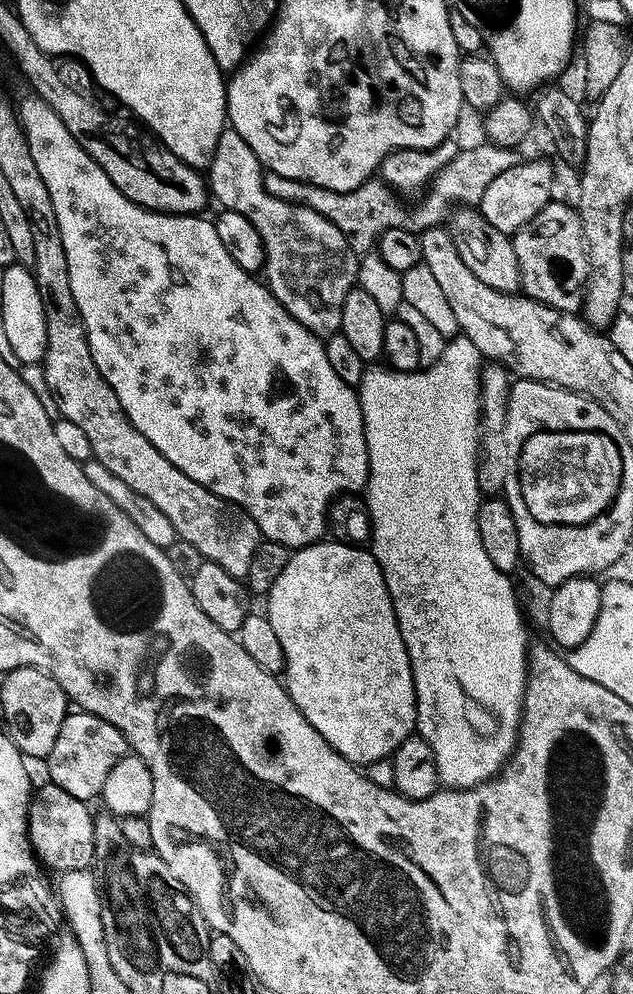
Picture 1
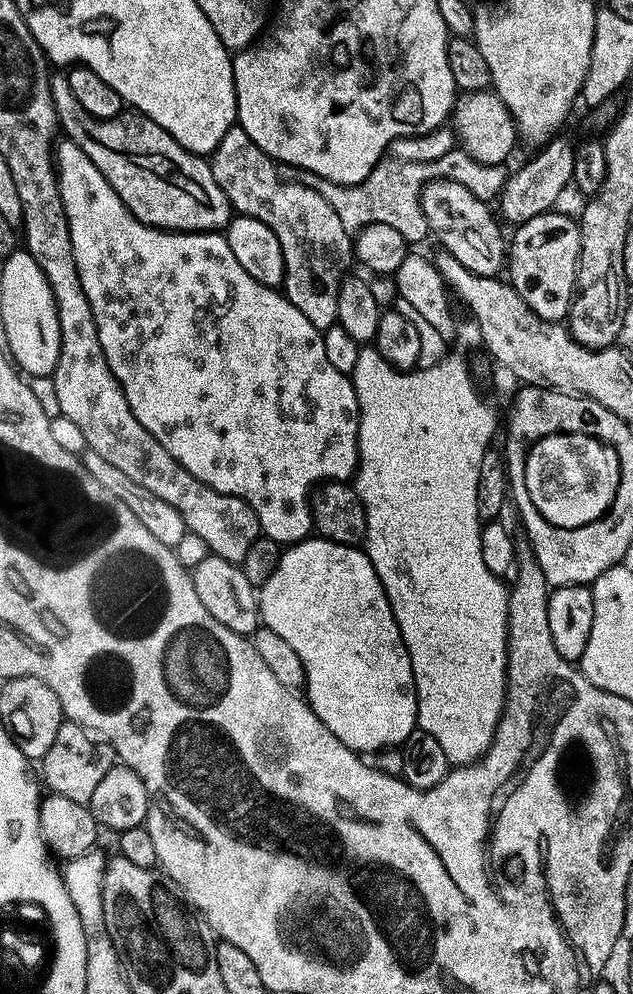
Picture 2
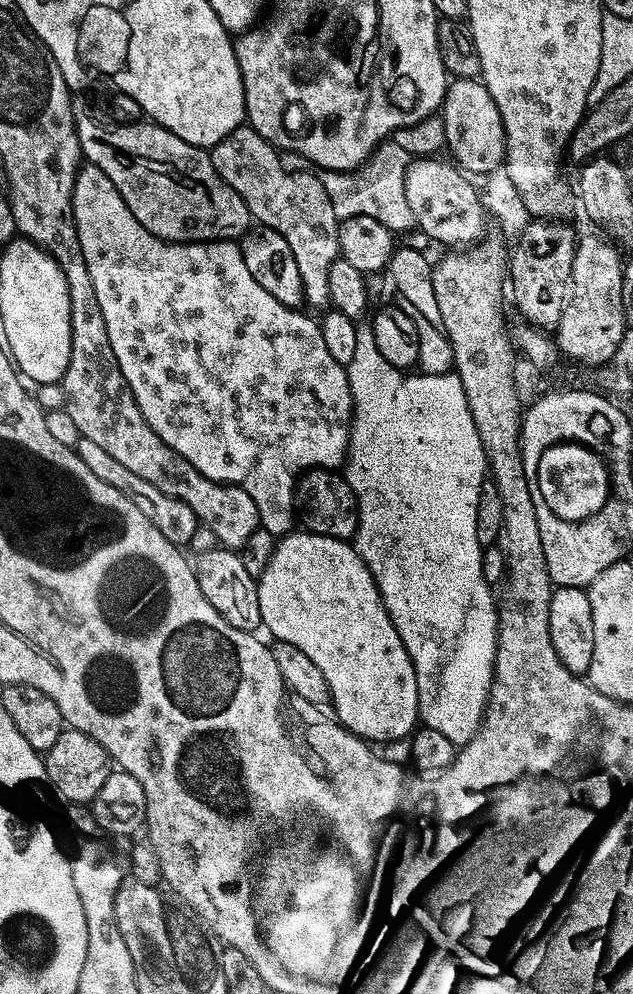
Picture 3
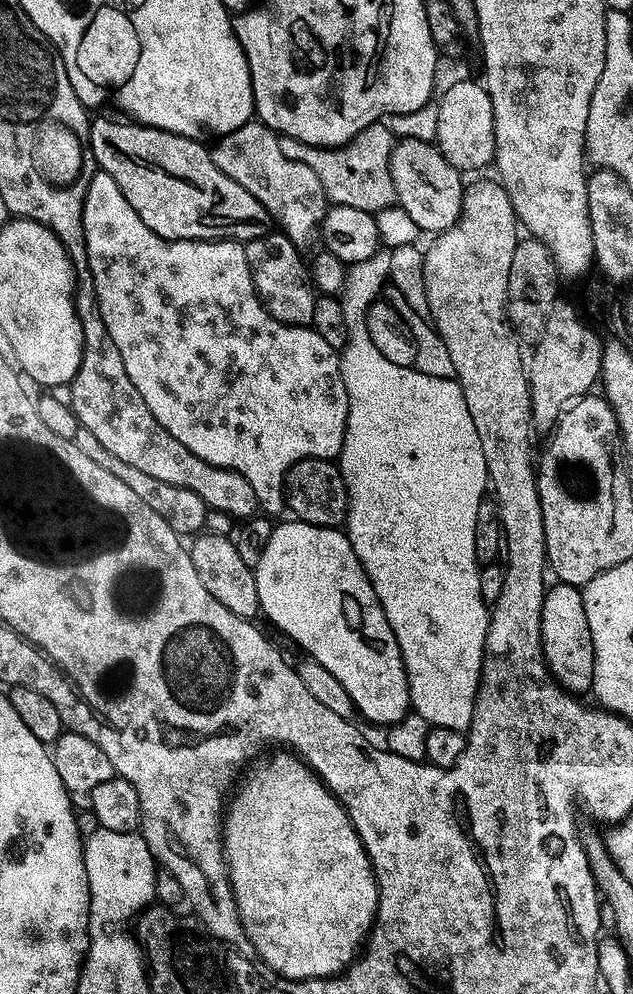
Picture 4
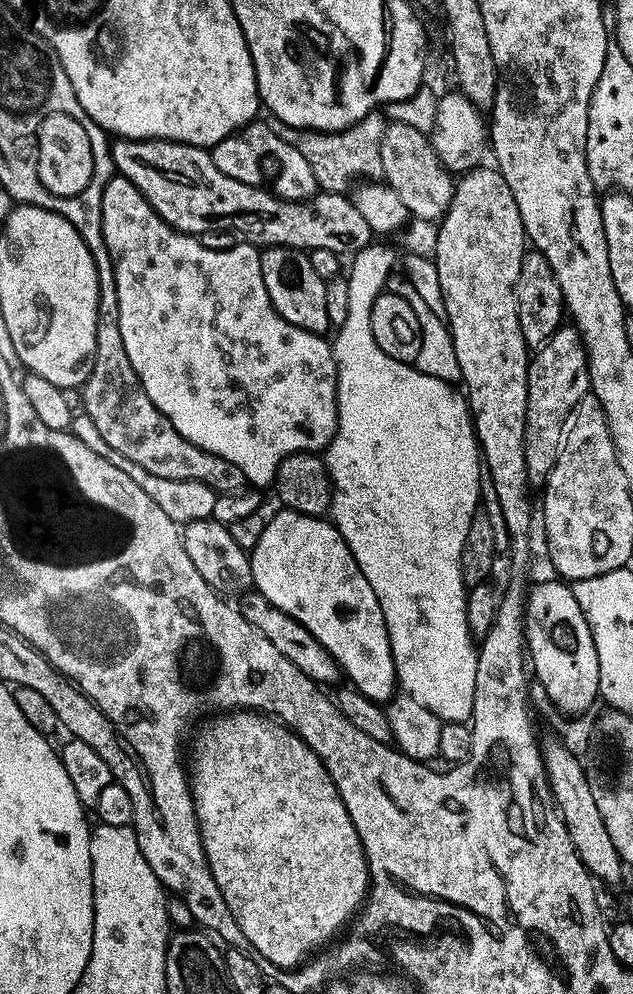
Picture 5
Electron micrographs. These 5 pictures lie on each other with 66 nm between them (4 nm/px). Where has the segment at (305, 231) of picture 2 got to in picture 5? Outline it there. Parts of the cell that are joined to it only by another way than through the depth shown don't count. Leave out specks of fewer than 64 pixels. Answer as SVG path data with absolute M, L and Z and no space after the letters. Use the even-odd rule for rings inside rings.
M253 122L247 128L241 129L235 135L217 144L212 150L212 161L222 174L228 178L242 182L244 185L263 187L270 174L270 166L276 164L276 178L272 186L275 195L292 203L305 203L319 193L316 176L312 172L306 158L290 146L279 133L270 127Z

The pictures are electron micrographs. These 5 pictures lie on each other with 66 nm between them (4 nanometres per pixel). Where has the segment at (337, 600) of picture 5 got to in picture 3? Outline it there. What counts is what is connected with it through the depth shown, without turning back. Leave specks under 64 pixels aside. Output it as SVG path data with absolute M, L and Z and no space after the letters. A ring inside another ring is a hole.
M307 530L293 531L277 543L272 561L263 576L259 578L258 583L264 628L267 631L272 631L273 641L298 646L298 650L302 650L302 654L306 654L306 658L310 658L310 662L314 662L314 666L318 666L318 670L322 672L328 683L328 691L331 696L330 704L336 707L336 712L334 711L335 719L339 720L344 727L349 728L355 736L369 742L375 742L375 740L380 740L379 742L407 741L417 731L418 721L420 720L420 699L418 698L418 678L414 670L414 662L410 658L410 654L406 650L406 646L402 642L390 614L382 602L382 594L378 590L366 562L362 562L362 558L356 553L355 547L349 541L335 540L329 536L319 536Z

